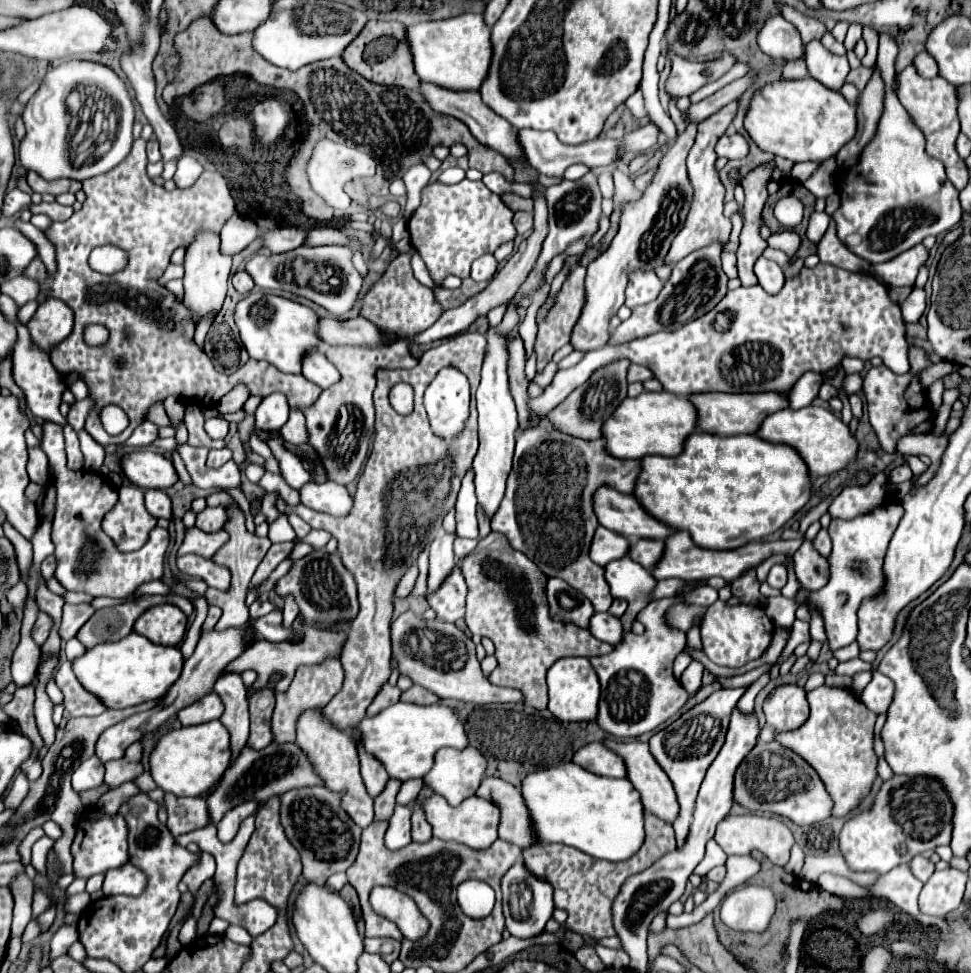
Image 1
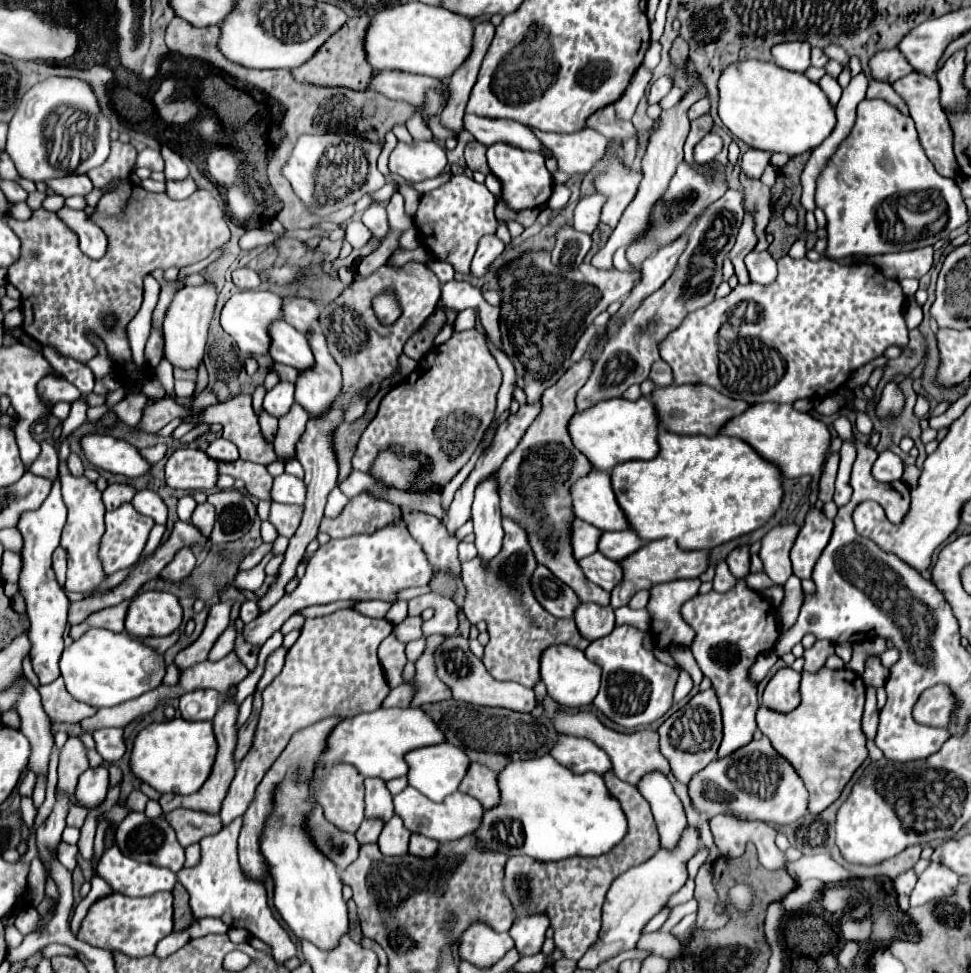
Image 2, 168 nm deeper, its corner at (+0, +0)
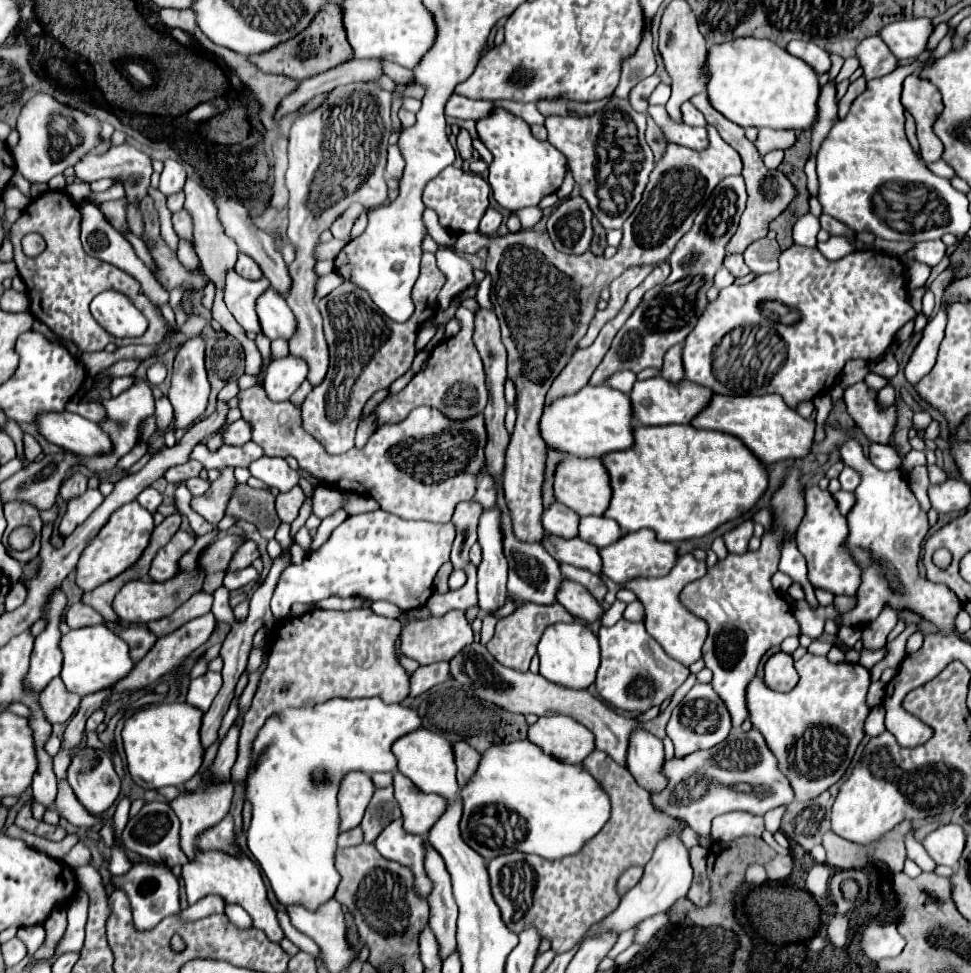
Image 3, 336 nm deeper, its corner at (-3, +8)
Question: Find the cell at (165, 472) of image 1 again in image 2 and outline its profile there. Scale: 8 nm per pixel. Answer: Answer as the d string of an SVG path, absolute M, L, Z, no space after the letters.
M87 435L81 439L87 459L105 471L125 477L141 477L149 473L151 463L131 443L111 435Z

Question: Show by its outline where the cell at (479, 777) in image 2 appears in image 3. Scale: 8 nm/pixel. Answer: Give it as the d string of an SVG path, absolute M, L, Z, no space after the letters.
M466 741L452 743L452 751L454 751L456 769L458 769L458 785L462 787L468 783L468 779L476 771L478 761L480 761L480 753L476 753L476 749L472 749Z

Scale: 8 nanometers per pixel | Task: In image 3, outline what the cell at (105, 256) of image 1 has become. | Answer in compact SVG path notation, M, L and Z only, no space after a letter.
M78 203L78 205L80 205L80 213L82 213L82 245L84 245L84 251L86 251L88 255L92 255L92 257L96 257L96 259L100 259L100 261L106 261L106 263L110 263L110 265L114 265L114 267L120 267L122 271L126 271L128 275L132 275L132 277L142 285L144 295L146 295L156 307L166 305L166 303L168 303L168 293L154 281L150 269L138 259L138 255L134 253L132 245L122 237L122 233L116 231L116 229L104 219L104 215L100 213L98 207L94 207L94 205L90 205L90 203Z

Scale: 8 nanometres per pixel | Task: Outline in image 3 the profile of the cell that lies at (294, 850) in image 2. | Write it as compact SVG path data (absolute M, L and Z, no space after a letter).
M332 699L312 707L284 709L268 717L252 741L254 763L244 785L244 801L252 805L252 819L246 837L248 849L260 863L282 905L302 903L308 909L316 909L334 897L340 883L340 875L334 867L336 839L340 833L336 805L340 781L350 771L364 771L370 775L378 771L394 771L396 757L390 751L392 743L418 727L422 727L422 721L416 711L398 703L386 705L380 699Z

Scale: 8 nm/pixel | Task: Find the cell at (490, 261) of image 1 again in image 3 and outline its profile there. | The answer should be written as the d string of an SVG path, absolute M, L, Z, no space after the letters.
M490 207L490 209L484 213L482 221L480 221L480 231L482 231L484 235L494 235L494 233L498 231L500 223L502 223L502 215L500 215L496 209Z

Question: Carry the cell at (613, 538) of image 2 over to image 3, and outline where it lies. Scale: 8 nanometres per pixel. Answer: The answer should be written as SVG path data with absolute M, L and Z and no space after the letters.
M582 517L578 525L578 537L596 547L606 547L620 539L620 535L618 523L606 517Z

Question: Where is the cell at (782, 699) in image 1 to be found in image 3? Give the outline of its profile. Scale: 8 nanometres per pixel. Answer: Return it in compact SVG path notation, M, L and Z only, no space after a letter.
M778 651L764 663L764 681L774 691L792 691L798 683L792 655Z

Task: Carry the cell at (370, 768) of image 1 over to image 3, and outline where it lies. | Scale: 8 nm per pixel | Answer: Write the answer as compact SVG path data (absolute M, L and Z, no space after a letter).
M392 787L376 789L374 797L364 813L364 819L360 823L360 827L364 831L364 843L374 843L376 837L382 833L382 829L398 817L400 817L400 809L394 801Z

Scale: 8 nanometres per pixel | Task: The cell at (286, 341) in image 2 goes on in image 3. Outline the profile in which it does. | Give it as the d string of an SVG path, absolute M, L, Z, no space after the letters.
M268 287L266 293L258 297L256 313L262 333L270 339L290 339L296 331L296 319L284 301L284 295L274 293L272 287Z

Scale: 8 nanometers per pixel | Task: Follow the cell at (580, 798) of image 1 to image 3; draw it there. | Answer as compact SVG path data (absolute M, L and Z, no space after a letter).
M530 741L500 743L492 745L492 749L486 749L474 777L470 777L468 785L462 787L460 795L464 801L464 813L460 819L462 839L488 861L508 851L536 853L546 859L560 859L578 853L610 817L610 801L592 775L588 775L588 771L584 771L580 765L568 765L544 755Z

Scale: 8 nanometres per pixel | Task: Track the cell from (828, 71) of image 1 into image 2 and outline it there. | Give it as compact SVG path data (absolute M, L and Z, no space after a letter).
M829 73L827 75L823 75L821 79L819 79L819 87L825 91L825 95L829 97L829 101L833 103L833 105L837 105L839 103L839 97L841 97L841 85L837 83L837 79L835 77L831 77Z

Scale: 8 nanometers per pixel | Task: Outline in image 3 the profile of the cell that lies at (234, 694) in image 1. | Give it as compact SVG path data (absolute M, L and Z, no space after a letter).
M208 771L196 793L188 793L184 797L170 801L170 807L176 811L182 825L180 849L188 855L190 861L192 857L196 857L196 851L198 851L196 839L200 837L200 833L220 823L220 819L226 817L232 801L232 783L208 785L206 777L208 777Z

